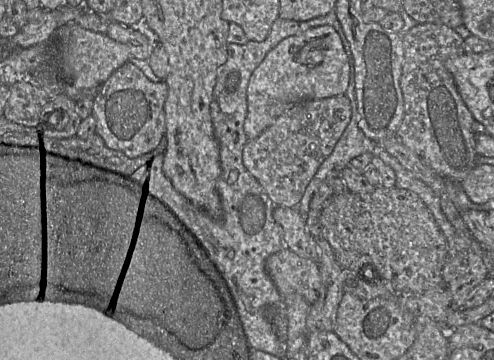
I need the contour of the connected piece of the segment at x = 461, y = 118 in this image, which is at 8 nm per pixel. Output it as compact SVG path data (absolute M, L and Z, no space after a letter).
M435 23L417 24L403 36L404 64L400 86L404 99L404 117L396 132L396 138L412 150L436 173L445 179L462 183L476 167L478 155L475 150L476 134L472 129L473 115L462 100L453 75L446 69L447 59L465 53L464 39L452 28Z

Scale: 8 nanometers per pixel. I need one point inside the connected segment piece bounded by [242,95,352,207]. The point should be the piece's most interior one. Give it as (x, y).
(284, 158)

